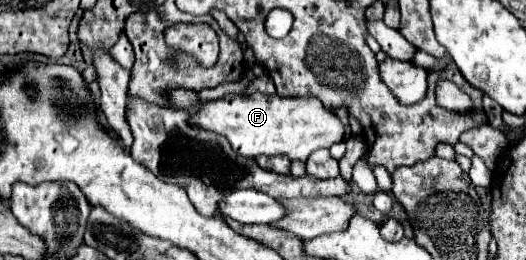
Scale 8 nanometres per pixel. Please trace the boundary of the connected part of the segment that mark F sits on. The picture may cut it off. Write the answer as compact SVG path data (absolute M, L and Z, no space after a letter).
M169 91L169 105L175 109L189 109L199 105L199 113L189 117L193 125L227 137L233 151L245 157L257 155L287 155L291 161L305 161L317 149L329 149L345 141L347 129L335 113L323 107L317 97L279 97L279 95L225 95L217 101L201 103L195 91Z

